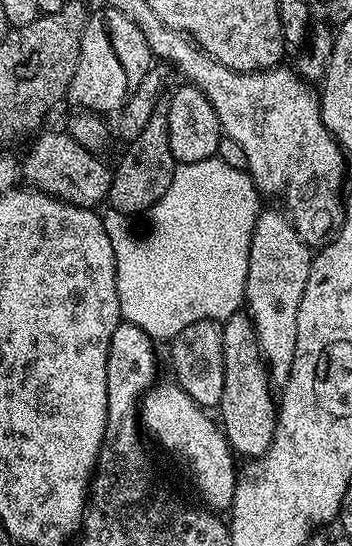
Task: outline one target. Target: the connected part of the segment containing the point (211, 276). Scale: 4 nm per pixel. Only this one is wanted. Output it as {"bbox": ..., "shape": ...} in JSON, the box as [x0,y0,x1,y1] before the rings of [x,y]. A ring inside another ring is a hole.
{"bbox":[103,157,261,341],"shape":[[[218,157],[206,159],[205,161],[193,161],[192,163],[180,163],[173,173],[173,181],[169,181],[169,189],[165,189],[165,197],[157,201],[149,210],[144,211],[138,217],[123,215],[120,211],[108,210],[103,215],[105,233],[109,233],[109,245],[113,245],[113,261],[115,262],[115,276],[117,277],[117,301],[119,302],[119,314],[126,322],[137,325],[156,341],[172,341],[183,329],[188,328],[197,321],[212,319],[222,321],[230,315],[240,314],[245,303],[247,293],[247,274],[249,273],[249,245],[253,237],[255,222],[261,210],[261,196],[255,187],[254,181],[246,170],[233,169],[230,165],[225,165],[225,161]]]}

